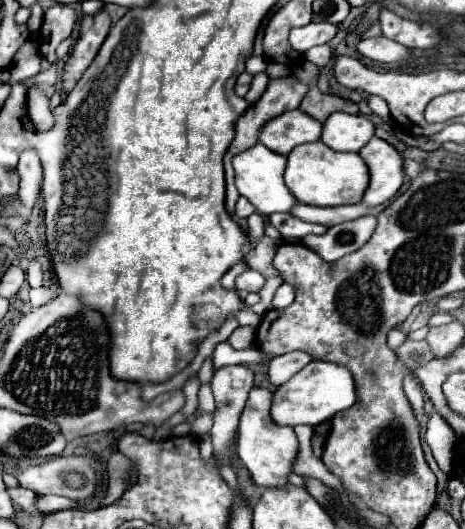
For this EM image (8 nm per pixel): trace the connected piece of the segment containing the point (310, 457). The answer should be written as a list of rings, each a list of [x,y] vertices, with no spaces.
[[[299,425],[295,427],[297,439],[299,439],[299,455],[293,463],[293,471],[297,475],[309,475],[309,477],[317,477],[321,479],[325,485],[331,485],[335,489],[343,489],[341,481],[337,481],[335,477],[331,477],[331,473],[325,469],[323,461],[317,459],[311,451],[311,437],[313,437],[313,427],[307,425]]]

